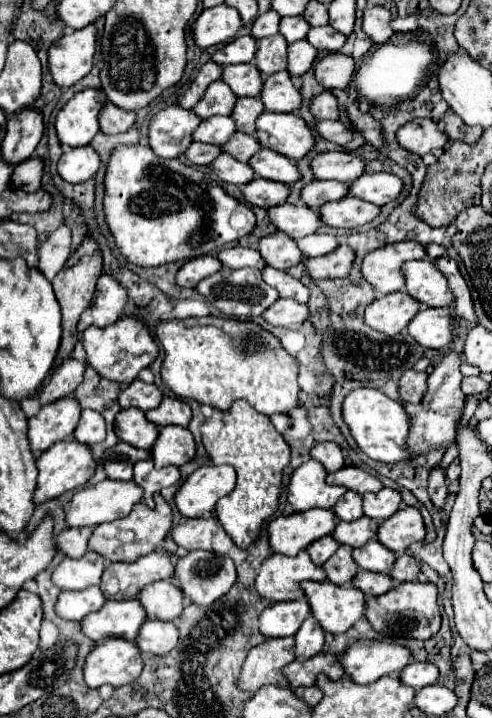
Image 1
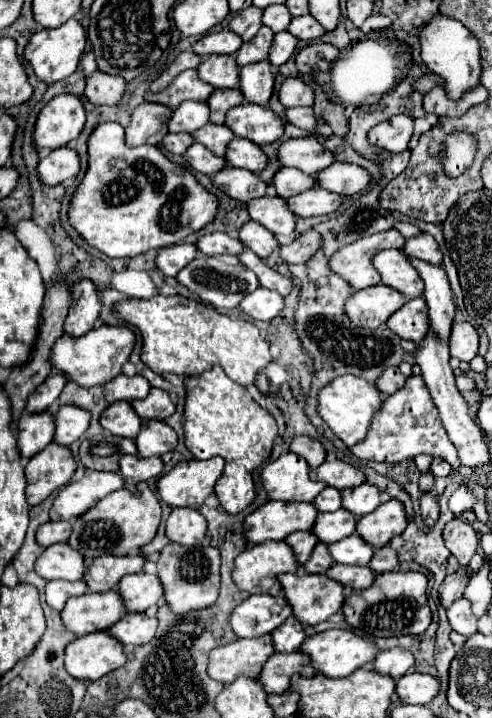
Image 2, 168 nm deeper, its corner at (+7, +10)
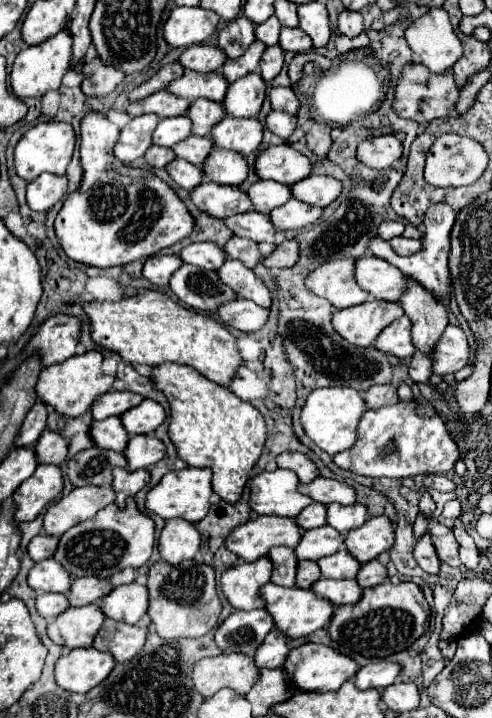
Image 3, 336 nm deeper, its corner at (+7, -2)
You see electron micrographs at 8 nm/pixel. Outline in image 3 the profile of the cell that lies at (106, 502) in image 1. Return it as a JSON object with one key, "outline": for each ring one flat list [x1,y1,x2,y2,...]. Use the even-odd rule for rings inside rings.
{"outline":[[82,486,50,504,44,514,44,532,62,536,68,528,92,518,98,510,114,502,110,486]]}

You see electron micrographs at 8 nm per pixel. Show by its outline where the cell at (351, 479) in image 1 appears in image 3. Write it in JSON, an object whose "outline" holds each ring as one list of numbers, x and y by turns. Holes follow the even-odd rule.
{"outline":[[314,478,312,482,308,484,300,484,298,490,306,496,310,496,314,502,320,502,320,504,332,504,332,502,338,502,342,506,348,506,352,502,356,502,356,490,344,482,338,482,338,480,330,480,330,478]]}

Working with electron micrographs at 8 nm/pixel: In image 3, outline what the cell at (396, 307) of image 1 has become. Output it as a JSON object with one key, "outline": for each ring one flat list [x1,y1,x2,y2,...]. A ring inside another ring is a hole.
{"outline":[[370,298,360,306,334,312,332,326,350,344,370,346,376,340,376,336,402,314,404,310,400,308,398,302,384,302]]}

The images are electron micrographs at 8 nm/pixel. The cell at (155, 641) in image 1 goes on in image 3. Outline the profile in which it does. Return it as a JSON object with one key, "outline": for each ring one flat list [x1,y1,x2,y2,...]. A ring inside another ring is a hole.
{"outline":[[104,620,92,646,100,652,110,652,116,662,126,662,140,652,144,640,146,630,116,620]]}

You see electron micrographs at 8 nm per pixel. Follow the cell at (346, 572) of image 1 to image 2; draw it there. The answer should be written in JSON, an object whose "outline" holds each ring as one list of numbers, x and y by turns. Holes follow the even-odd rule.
{"outline":[[318,542,312,552,312,558,304,564,304,570,310,574,326,574,332,564,334,560,332,556,328,556,328,546,324,542]]}

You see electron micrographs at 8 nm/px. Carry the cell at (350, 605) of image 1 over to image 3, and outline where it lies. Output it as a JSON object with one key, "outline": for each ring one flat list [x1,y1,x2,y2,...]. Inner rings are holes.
{"outline":[[268,582,266,586,262,586,260,594,266,600,266,610,274,618,276,628,280,632,284,632,284,636,290,636,290,638,304,638,304,636,312,634,314,630,324,628,328,624,328,620,332,618,332,612,334,612,332,604,328,600,318,598,312,590,284,588,284,586]]}

